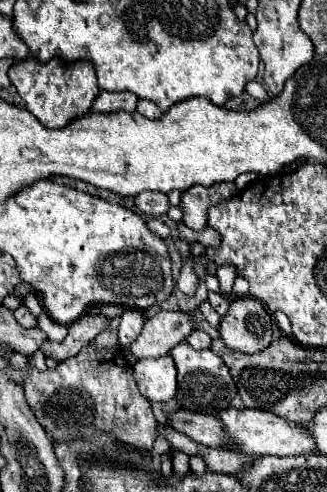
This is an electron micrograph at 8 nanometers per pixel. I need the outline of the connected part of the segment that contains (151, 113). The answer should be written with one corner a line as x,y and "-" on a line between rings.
139,99
137,101
137,113
141,113
143,117
147,117
147,119
159,119
163,113
159,111
159,107
155,105
155,103
151,103
151,101
147,101
147,99

